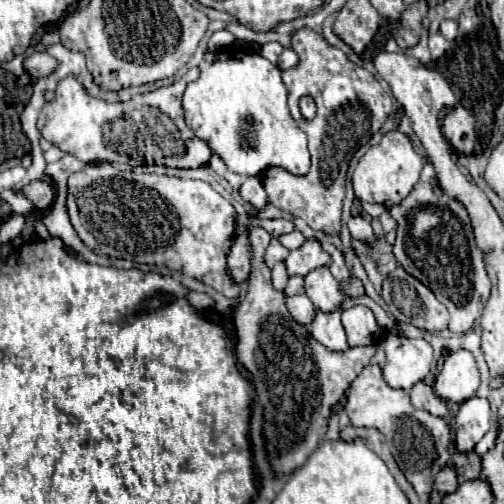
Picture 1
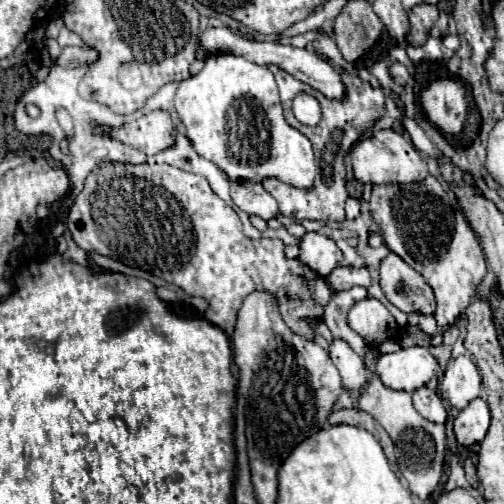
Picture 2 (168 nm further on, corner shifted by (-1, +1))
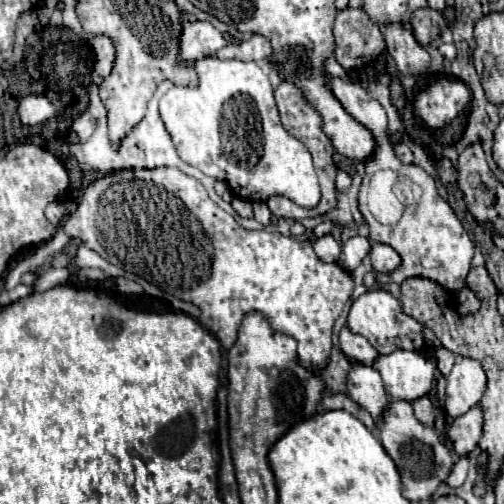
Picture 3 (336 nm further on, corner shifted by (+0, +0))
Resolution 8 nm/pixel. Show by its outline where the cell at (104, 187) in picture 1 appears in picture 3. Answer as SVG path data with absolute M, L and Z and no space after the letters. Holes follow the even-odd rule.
M122 169L90 183L78 209L66 219L64 231L90 245L112 265L134 273L162 291L200 307L200 323L216 335L224 349L230 349L238 337L242 319L250 313L262 313L274 331L298 341L296 361L320 375L328 365L332 351L332 327L340 317L348 297L354 291L354 277L338 263L324 263L316 257L310 239L294 239L264 229L250 231L236 223L232 215L220 209L206 193L200 181L184 175L180 169Z

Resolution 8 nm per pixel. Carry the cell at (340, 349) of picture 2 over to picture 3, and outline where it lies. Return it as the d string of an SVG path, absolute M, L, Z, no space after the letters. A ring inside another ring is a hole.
M352 367L348 375L348 393L360 407L370 411L376 421L380 421L390 403L382 377L374 367Z

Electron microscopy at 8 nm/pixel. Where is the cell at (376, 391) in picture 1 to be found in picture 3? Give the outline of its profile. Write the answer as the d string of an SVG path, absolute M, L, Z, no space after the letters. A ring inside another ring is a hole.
M390 401L386 413L382 415L382 431L380 441L388 455L394 459L404 485L404 497L410 501L426 501L438 489L440 483L446 481L454 467L454 459L444 441L440 441L438 433L432 427L422 425L408 401Z

